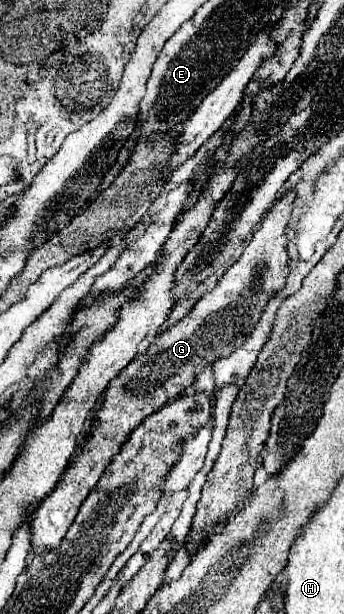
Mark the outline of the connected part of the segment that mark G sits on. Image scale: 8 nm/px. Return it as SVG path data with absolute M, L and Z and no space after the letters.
M288 189L264 215L260 229L254 231L240 259L218 279L216 287L206 293L182 321L164 329L146 353L136 355L130 365L110 381L96 411L100 421L98 429L92 433L92 439L84 451L72 457L50 497L46 497L30 515L30 551L34 555L52 551L60 545L70 523L74 523L78 507L98 483L102 471L106 471L110 465L110 459L118 455L122 443L126 443L130 437L130 431L134 431L134 427L138 427L148 415L162 409L170 399L176 399L186 387L190 387L206 363L210 365L216 359L228 357L234 349L244 345L246 337L260 321L268 301L286 287L286 277L290 273L286 227L290 223L294 199L294 189Z

